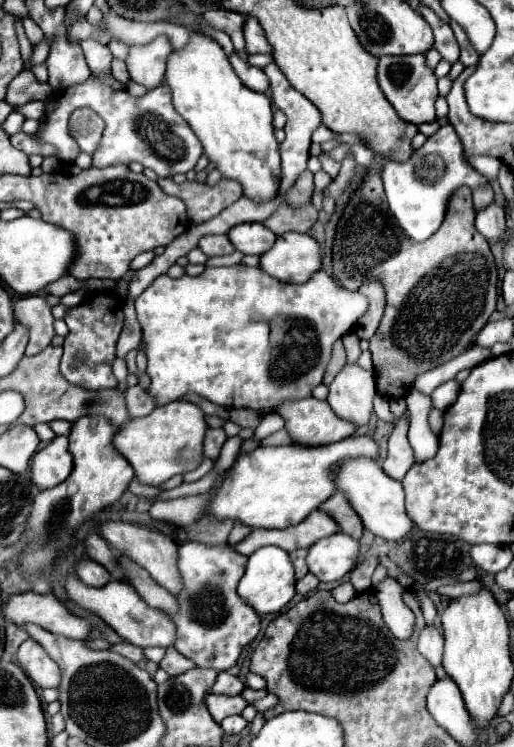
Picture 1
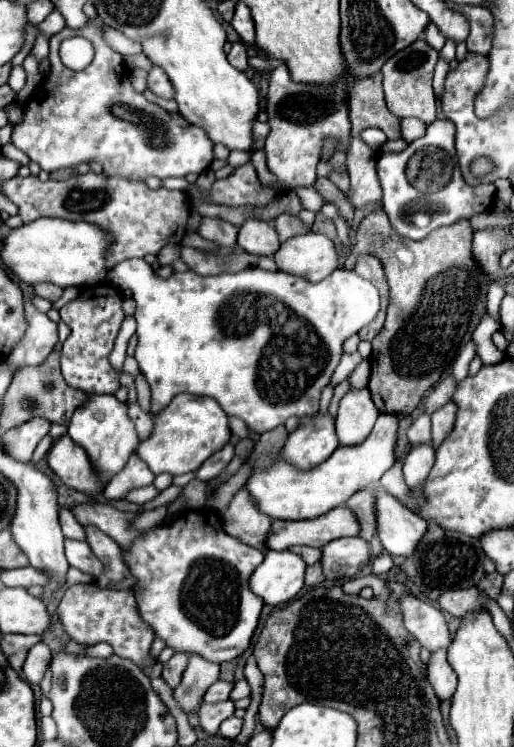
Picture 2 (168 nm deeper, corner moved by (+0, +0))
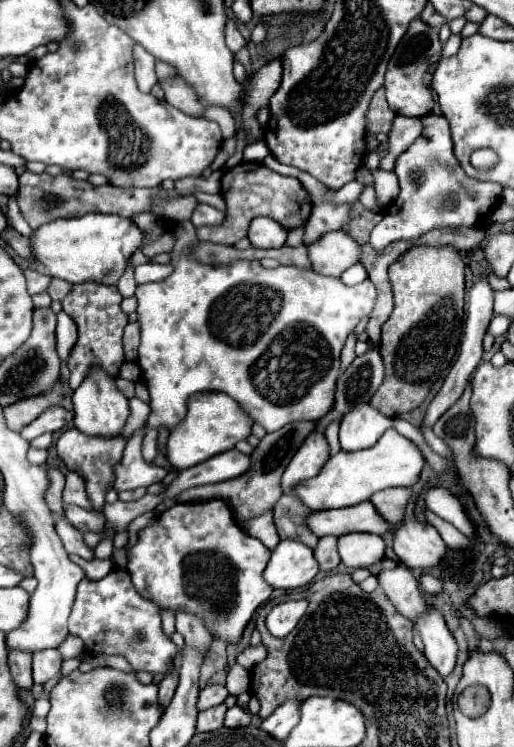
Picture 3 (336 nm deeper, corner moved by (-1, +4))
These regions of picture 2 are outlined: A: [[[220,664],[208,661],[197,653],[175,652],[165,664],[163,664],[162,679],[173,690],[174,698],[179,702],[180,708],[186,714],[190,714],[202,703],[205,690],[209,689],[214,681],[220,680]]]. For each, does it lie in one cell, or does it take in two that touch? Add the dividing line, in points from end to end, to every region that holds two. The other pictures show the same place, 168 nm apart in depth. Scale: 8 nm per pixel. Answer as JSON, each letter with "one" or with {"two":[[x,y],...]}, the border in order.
{"A":{"two":[[188,654],[180,683],[174,690]]}}

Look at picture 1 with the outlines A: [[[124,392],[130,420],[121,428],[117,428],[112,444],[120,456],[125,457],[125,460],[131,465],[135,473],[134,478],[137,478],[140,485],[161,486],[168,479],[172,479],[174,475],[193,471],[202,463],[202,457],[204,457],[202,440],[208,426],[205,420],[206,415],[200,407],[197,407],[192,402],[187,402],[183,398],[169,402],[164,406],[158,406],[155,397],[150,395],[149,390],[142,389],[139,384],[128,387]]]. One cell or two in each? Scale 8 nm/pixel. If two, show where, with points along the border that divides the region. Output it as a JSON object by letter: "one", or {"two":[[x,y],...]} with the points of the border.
{"A":{"two":[[158,406],[144,416],[130,419]]}}

